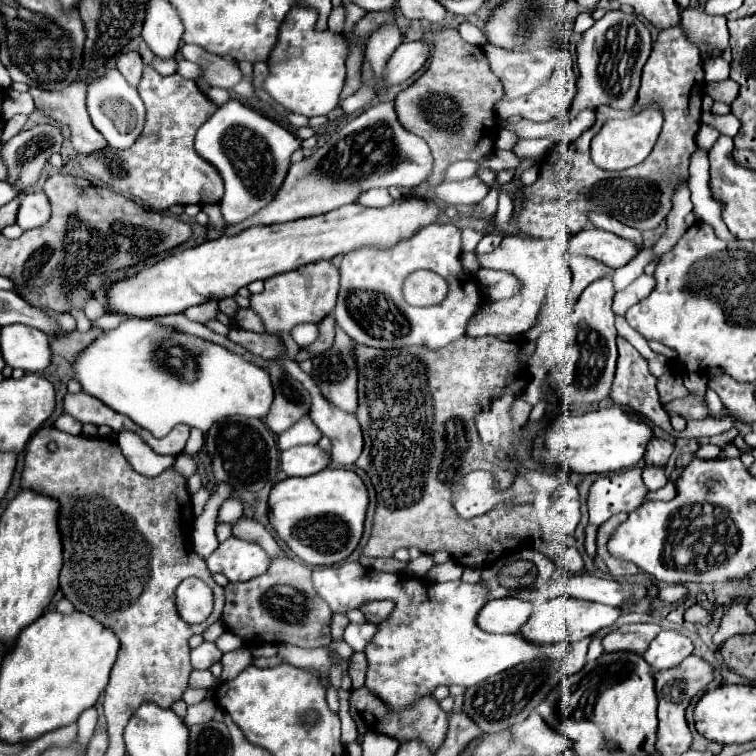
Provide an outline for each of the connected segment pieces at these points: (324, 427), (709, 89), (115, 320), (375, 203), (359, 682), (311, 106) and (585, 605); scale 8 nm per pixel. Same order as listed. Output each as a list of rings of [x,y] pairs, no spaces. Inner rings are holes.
[[[283,358],[283,360],[277,360],[275,364],[279,364],[283,370],[287,370],[295,380],[299,380],[309,392],[311,392],[311,398],[313,398],[313,406],[311,406],[311,420],[313,420],[313,424],[323,432],[323,436],[327,436],[329,440],[331,440],[331,444],[333,444],[333,452],[331,452],[331,460],[333,462],[337,462],[337,464],[341,464],[341,466],[349,466],[349,464],[355,464],[355,460],[359,458],[359,454],[361,454],[361,450],[363,450],[363,436],[361,436],[361,428],[359,428],[359,422],[357,422],[357,418],[353,416],[353,414],[349,414],[349,412],[343,412],[343,410],[339,410],[339,408],[335,408],[331,402],[327,402],[323,396],[321,396],[321,392],[319,392],[319,388],[315,386],[315,382],[313,382],[313,378],[309,376],[309,374],[305,374],[299,366],[297,366],[297,362],[293,362],[291,358]]]
[[[723,80],[723,82],[707,82],[705,84],[705,92],[717,100],[717,102],[727,102],[733,104],[733,100],[739,94],[739,86],[733,80]],[[735,94],[735,96],[733,96]]]
[[[103,314],[101,318],[97,318],[97,320],[93,320],[91,324],[93,324],[93,328],[101,328],[101,330],[111,330],[111,328],[115,328],[115,324],[119,324],[123,318],[135,318],[131,316],[118,315],[111,316],[111,314]]]
[[[375,188],[375,190],[363,192],[359,196],[359,204],[367,206],[367,208],[385,208],[391,202],[393,202],[393,198],[391,198],[387,188]]]
[[[364,652],[362,654],[353,654],[349,660],[345,660],[345,672],[347,676],[351,678],[351,688],[357,690],[363,686],[365,682],[365,672],[367,672],[367,659],[365,658]]]
[[[295,6],[281,24],[279,42],[269,56],[269,76],[263,88],[287,110],[303,116],[329,114],[339,104],[339,94],[345,84],[345,58],[347,40],[345,36],[329,30],[315,30],[317,12],[315,8]]]
[[[561,596],[543,602],[541,606],[535,608],[531,620],[519,630],[519,634],[535,644],[555,644],[555,642],[577,642],[587,636],[593,636],[601,628],[609,628],[615,624],[615,620],[621,616],[619,608],[597,604],[597,602],[587,602],[587,600],[575,600],[571,596]]]

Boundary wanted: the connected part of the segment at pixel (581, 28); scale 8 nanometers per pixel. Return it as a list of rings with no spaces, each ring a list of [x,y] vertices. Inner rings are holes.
[[[583,12],[583,14],[579,14],[577,16],[577,22],[575,22],[575,44],[579,44],[579,40],[581,40],[581,34],[585,32],[585,30],[589,30],[591,26],[595,24],[595,20],[587,14],[587,12]]]

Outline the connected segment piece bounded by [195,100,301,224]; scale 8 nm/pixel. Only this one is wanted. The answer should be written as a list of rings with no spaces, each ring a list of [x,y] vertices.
[[[229,100],[197,130],[195,136],[197,154],[211,162],[223,176],[225,196],[219,204],[227,224],[243,222],[247,216],[253,216],[259,208],[273,200],[287,174],[289,156],[301,146],[291,132],[267,118],[257,118],[249,124],[247,112],[255,110],[243,106],[239,100]]]

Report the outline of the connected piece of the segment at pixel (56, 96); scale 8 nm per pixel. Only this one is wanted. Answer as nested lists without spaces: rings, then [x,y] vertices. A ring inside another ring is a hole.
[[[71,84],[61,92],[47,92],[39,88],[29,88],[29,94],[35,100],[35,106],[49,114],[53,120],[63,122],[71,128],[73,148],[81,156],[99,152],[107,148],[107,140],[93,128],[91,118],[85,108],[85,84]]]

